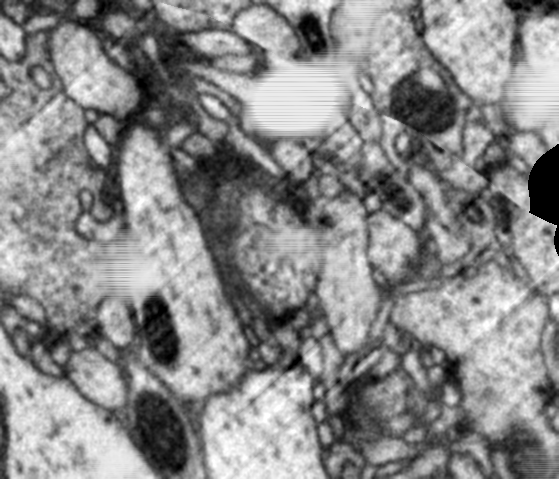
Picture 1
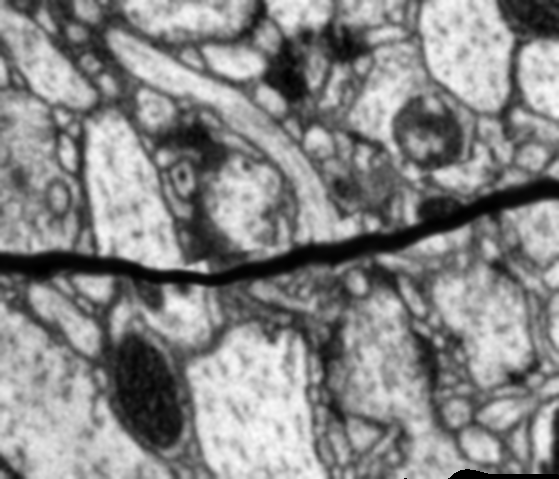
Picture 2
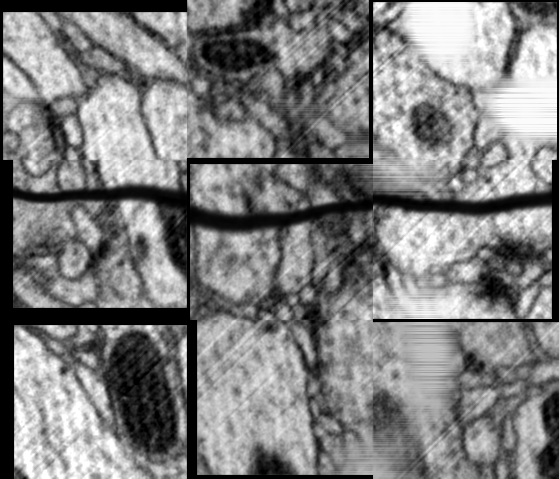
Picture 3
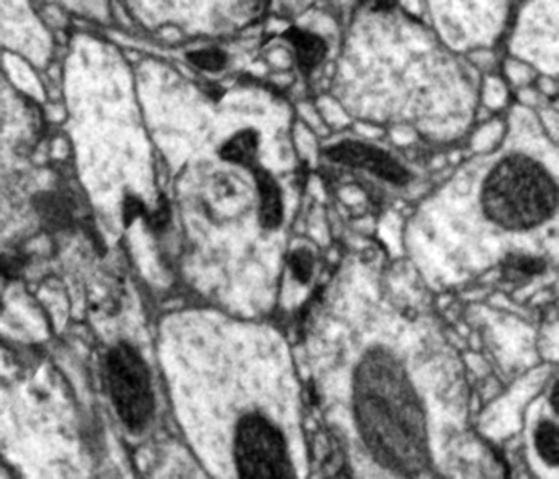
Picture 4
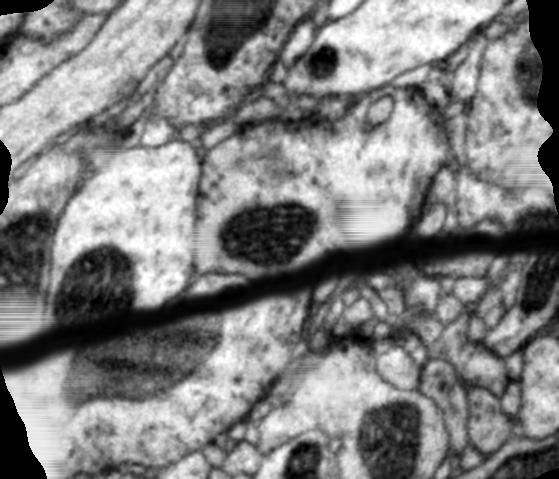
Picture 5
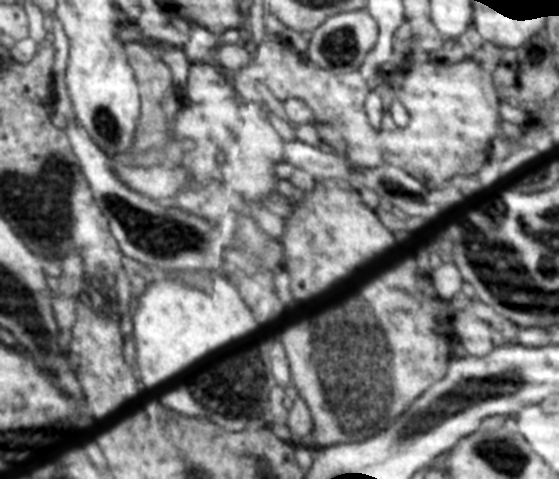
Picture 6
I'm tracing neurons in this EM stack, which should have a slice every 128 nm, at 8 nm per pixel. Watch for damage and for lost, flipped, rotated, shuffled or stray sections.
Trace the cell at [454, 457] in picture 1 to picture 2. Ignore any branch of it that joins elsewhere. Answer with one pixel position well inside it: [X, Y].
[481, 446]

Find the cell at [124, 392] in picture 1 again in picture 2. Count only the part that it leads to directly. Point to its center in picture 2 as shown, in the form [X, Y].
[87, 336]

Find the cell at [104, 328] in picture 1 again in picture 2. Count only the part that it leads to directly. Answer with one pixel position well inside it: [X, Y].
[95, 281]

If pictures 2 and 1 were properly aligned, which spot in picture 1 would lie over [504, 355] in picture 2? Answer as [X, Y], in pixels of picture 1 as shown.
[510, 375]

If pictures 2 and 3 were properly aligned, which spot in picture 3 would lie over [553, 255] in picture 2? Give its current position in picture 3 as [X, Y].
[538, 252]

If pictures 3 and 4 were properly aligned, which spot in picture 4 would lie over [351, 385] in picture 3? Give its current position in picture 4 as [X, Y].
[347, 393]

